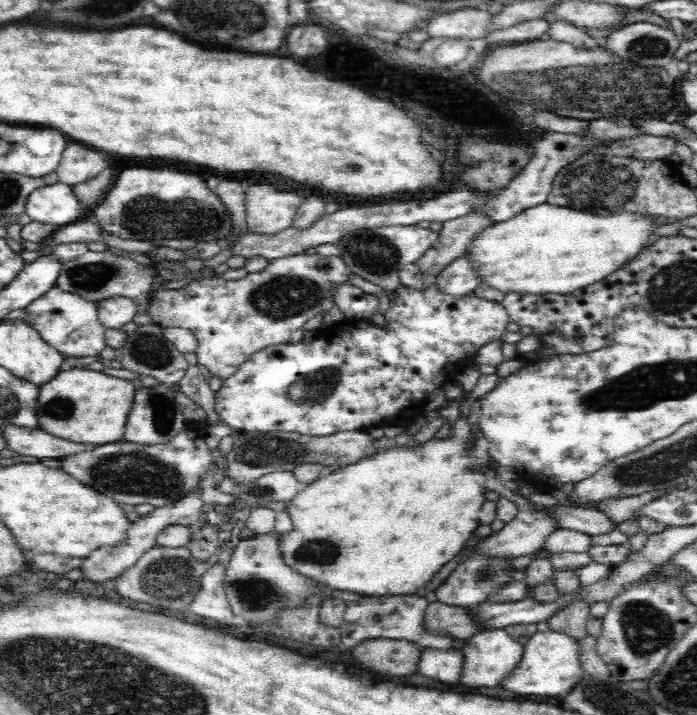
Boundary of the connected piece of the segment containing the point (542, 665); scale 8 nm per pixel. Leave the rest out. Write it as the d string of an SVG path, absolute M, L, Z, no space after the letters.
M549 631L536 632L523 645L523 657L520 658L518 666L513 673L500 686L504 690L522 694L522 696L558 696L566 694L570 686L582 682L582 668L578 662L578 648L580 644L574 642L576 638L565 632Z

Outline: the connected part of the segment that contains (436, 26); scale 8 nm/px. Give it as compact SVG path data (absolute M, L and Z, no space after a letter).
M464 8L452 12L436 14L424 25L428 38L475 39L488 36L487 30L494 22L494 14L476 8Z

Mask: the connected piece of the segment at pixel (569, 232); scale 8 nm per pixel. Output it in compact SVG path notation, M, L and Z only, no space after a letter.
M544 203L540 204L539 206L532 207L529 209L524 210L524 212L521 212L520 214L517 214L514 218L505 220L504 222L497 222L494 223L491 227L485 228L484 231L482 231L479 235L475 236L475 239L471 242L470 246L466 248L465 254L469 254L470 261L472 261L472 269L476 271L477 277L481 280L481 282L488 283L488 286L494 286L496 290L502 290L502 291L526 291L530 294L548 294L548 293L554 293L554 294L568 294L571 293L573 290L584 288L585 286L590 286L591 284L594 284L598 281L603 281L604 278L607 278L610 276L610 274L614 274L618 272L620 269L623 269L624 266L628 265L631 261L634 261L636 256L642 252L642 250L646 248L650 248L648 244L650 244L650 232L652 232L652 218L654 216L636 216L636 213L648 213L648 212L628 212L624 211L617 215L596 215L596 214L586 214L583 211L578 210L570 210L567 207L560 207L560 206L552 206L552 204Z

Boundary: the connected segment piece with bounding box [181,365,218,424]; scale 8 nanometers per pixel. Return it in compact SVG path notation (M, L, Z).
M189 365L189 370L183 377L181 386L188 398L208 413L208 422L214 423L218 419L213 411L215 406L214 393L196 365Z

